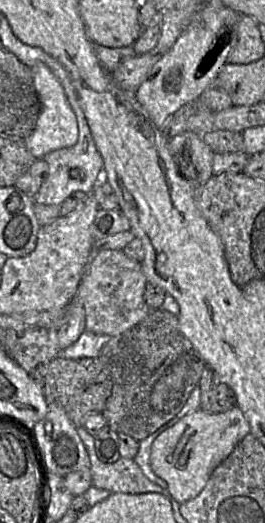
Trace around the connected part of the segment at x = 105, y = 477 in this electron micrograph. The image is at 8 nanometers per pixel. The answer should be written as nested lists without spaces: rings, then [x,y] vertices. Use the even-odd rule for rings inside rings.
[[[83,426],[77,427],[77,432],[88,452],[93,486],[107,489],[112,493],[159,493],[170,500],[166,488],[149,480],[134,458],[121,457],[114,463],[102,462],[95,449],[95,439]]]

